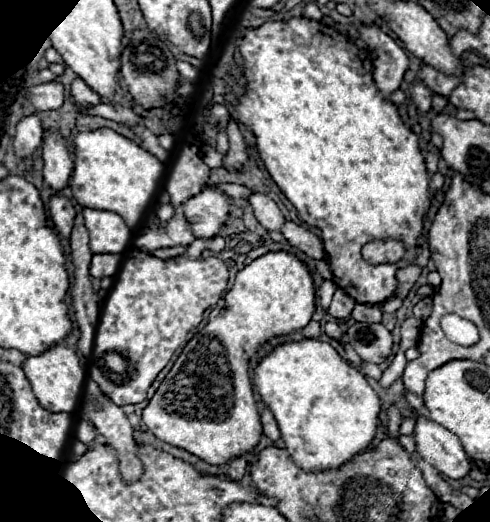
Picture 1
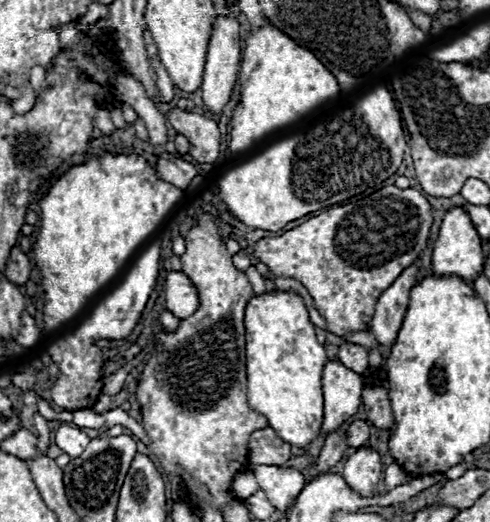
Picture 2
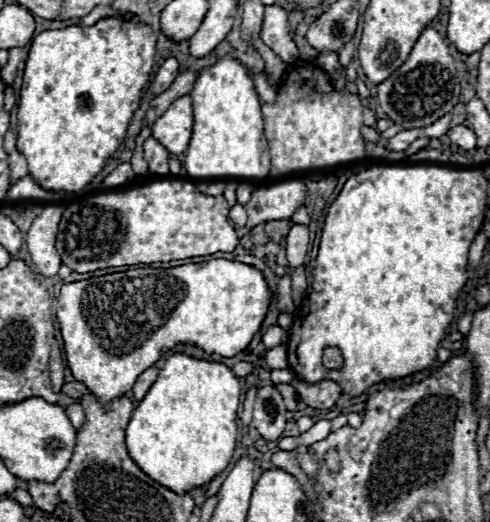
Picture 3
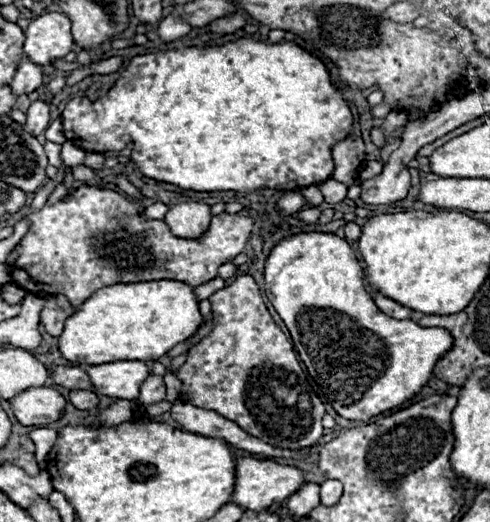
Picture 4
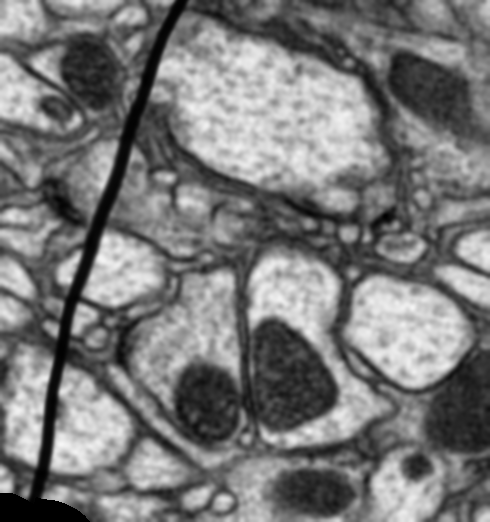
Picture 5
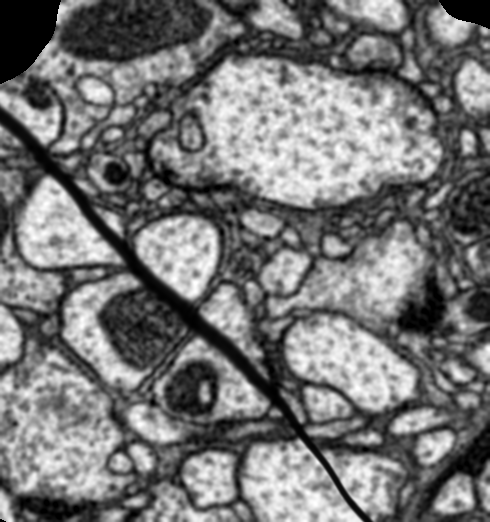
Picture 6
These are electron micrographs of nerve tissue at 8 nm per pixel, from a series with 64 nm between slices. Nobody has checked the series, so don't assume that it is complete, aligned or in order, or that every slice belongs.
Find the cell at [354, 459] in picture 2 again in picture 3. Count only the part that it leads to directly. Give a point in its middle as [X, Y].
[181, 20]

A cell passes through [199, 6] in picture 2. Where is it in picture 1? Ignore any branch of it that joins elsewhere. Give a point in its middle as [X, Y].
[472, 400]

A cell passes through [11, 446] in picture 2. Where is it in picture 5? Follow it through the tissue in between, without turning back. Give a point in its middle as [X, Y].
[136, 14]

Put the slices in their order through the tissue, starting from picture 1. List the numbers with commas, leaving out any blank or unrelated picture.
1, 6, 3, 5, 4, 2

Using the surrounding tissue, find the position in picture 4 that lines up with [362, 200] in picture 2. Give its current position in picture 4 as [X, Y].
[306, 382]

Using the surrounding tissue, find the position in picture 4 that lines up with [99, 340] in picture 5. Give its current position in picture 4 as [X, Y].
[159, 390]

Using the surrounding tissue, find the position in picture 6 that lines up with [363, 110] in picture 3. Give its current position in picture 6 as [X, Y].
[439, 246]

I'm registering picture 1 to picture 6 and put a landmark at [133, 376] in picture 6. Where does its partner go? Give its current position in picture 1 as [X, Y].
[156, 414]

